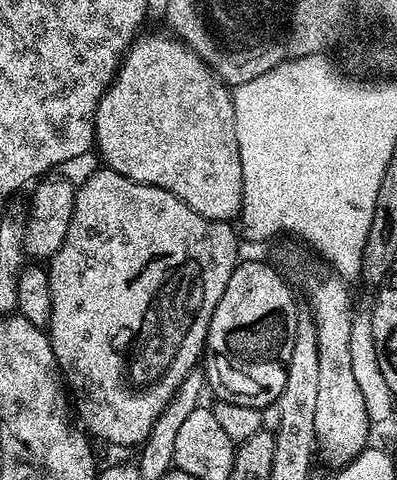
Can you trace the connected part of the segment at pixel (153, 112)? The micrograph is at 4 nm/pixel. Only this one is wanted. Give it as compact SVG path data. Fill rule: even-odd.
M166 31L145 32L132 40L119 71L97 106L94 147L97 152L99 148L106 167L125 174L125 178L133 178L135 184L152 184L169 190L169 194L181 198L185 206L207 220L234 221L234 216L236 219L243 210L243 171L233 118L232 89L186 42Z

